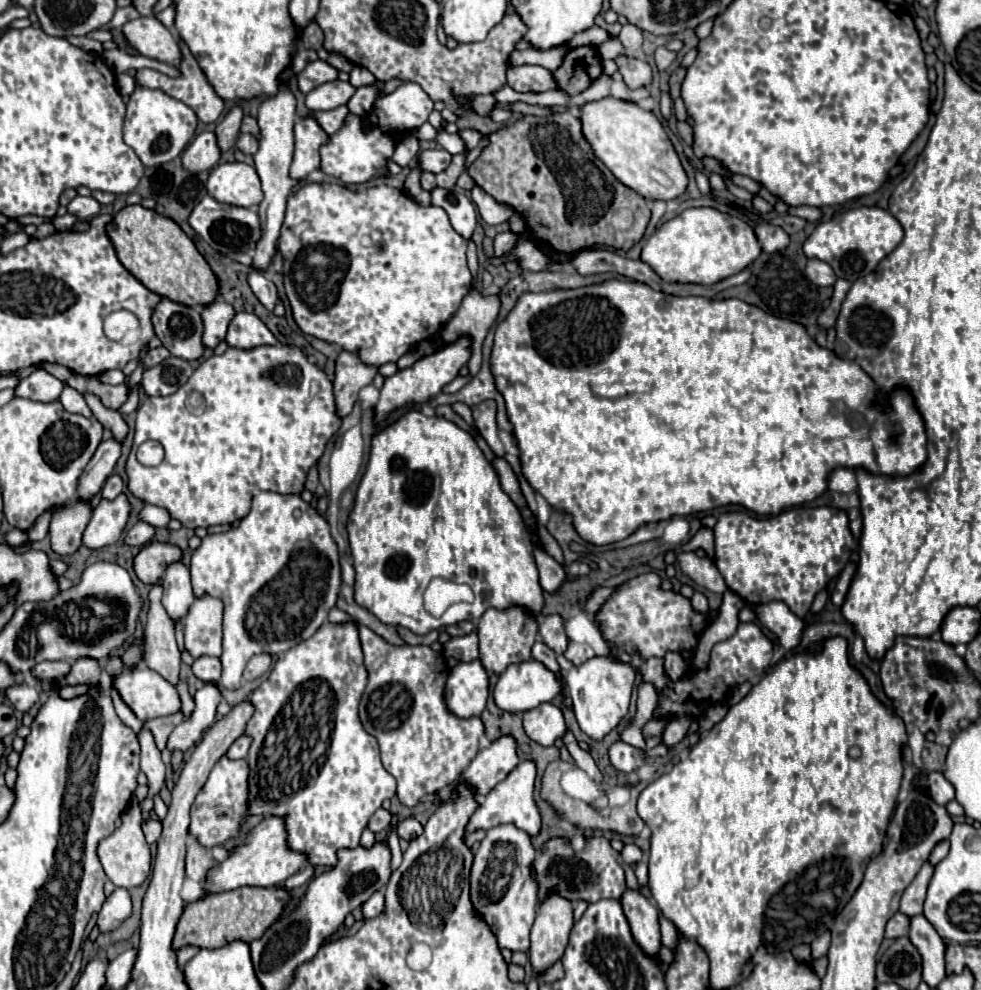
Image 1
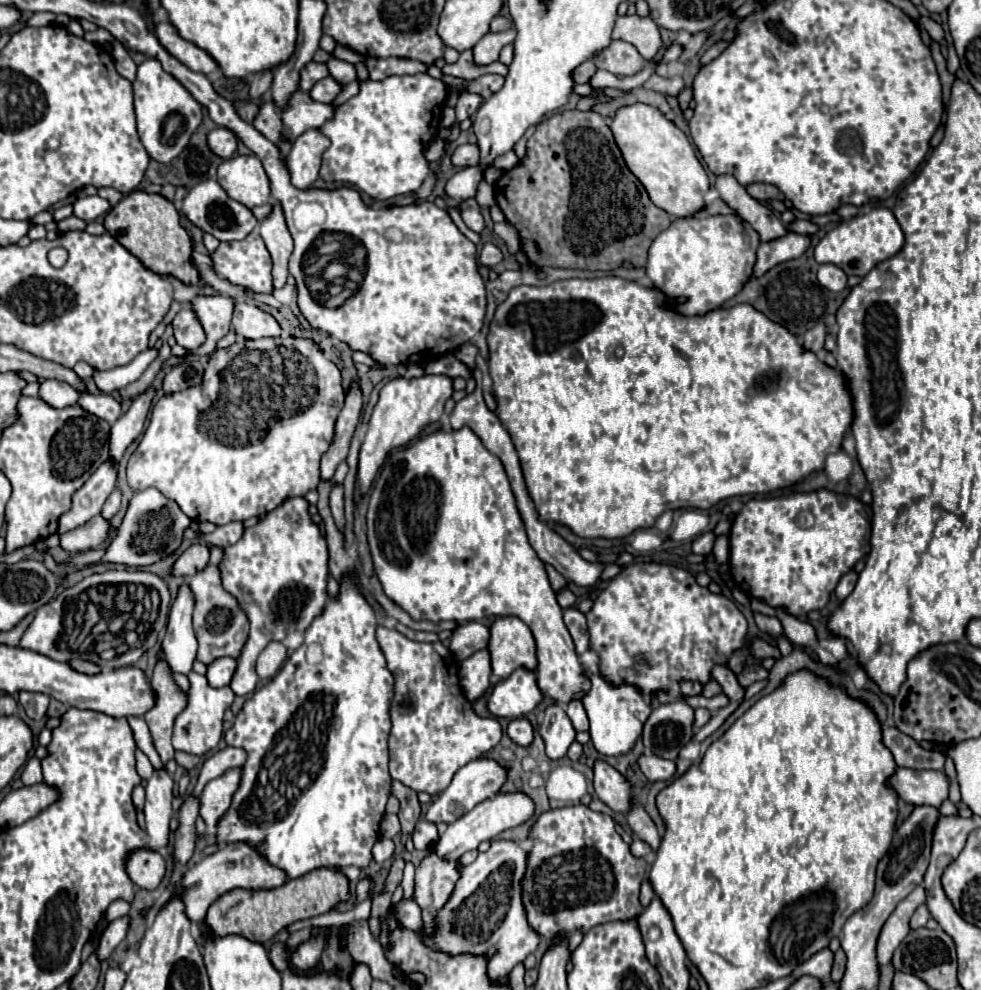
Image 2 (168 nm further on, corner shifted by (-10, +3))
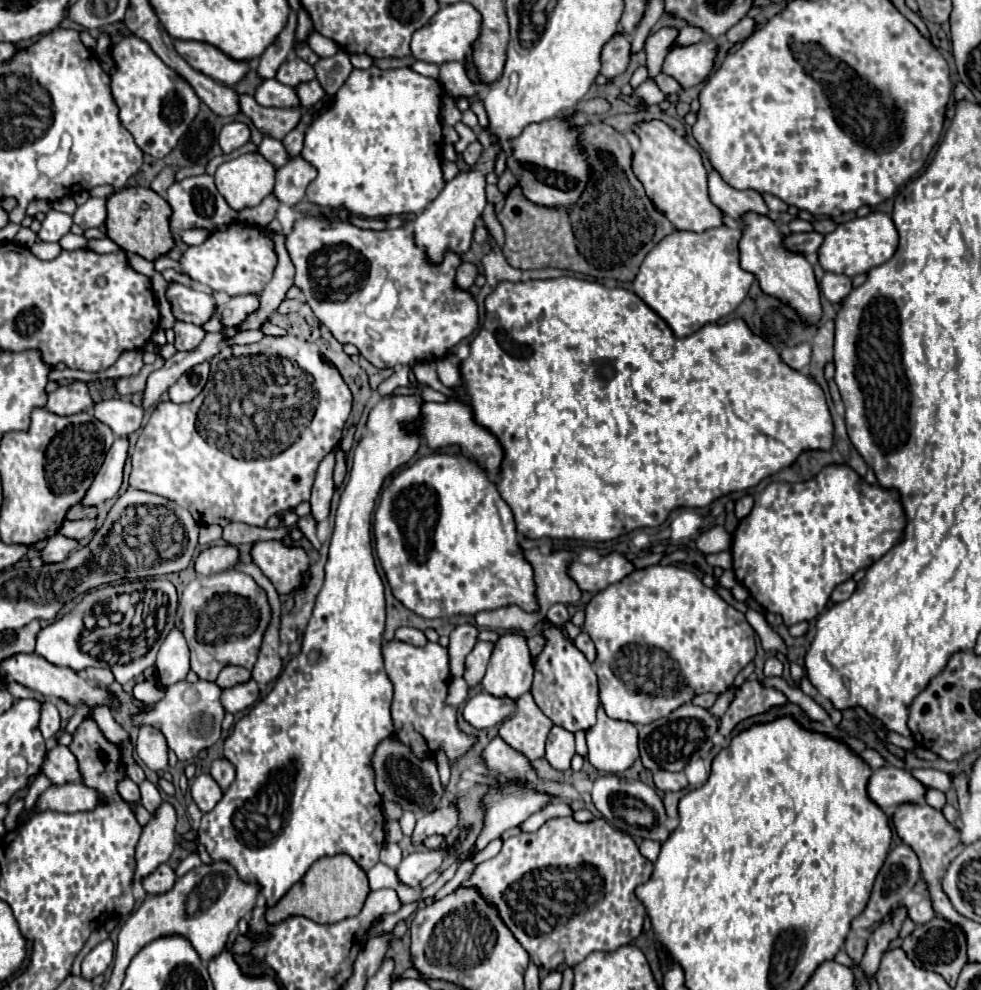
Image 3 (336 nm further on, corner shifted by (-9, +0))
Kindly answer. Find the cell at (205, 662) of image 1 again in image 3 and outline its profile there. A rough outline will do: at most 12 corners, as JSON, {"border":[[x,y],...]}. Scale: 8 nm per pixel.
{"border":[[226,665],[216,679],[220,689],[250,679],[248,669]]}

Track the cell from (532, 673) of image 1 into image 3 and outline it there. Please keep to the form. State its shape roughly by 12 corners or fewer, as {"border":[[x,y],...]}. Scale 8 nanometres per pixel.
{"border":[[480,691],[468,699],[464,719],[476,729],[502,723],[514,711],[510,697]]}

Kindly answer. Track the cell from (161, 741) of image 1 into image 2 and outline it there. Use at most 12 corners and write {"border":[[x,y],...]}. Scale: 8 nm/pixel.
{"border":[[159,652],[151,690],[143,716],[163,762],[175,754],[171,726],[187,702]]}

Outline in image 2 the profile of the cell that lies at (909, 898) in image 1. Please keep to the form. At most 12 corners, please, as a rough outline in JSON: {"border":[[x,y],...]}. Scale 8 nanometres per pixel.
{"border":[[925,888],[903,898],[877,938],[877,964],[889,964],[925,904]]}

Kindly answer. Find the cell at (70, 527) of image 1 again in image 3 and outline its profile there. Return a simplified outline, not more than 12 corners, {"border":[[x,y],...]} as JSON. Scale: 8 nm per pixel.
{"border":[[116,439],[80,505],[98,507],[122,485],[128,441]]}

